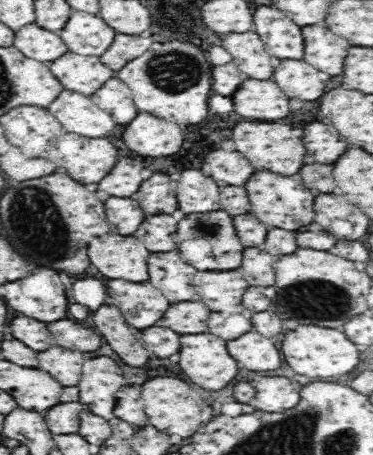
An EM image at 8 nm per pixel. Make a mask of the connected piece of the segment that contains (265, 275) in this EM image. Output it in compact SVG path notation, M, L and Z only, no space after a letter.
M245 248L242 260L242 276L250 286L275 286L276 275L273 270L272 254L265 252L265 250L259 250L259 248Z

